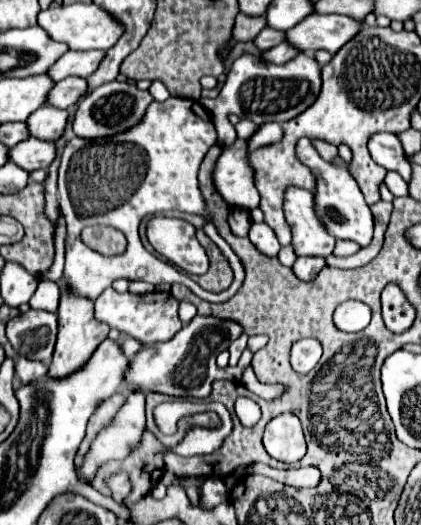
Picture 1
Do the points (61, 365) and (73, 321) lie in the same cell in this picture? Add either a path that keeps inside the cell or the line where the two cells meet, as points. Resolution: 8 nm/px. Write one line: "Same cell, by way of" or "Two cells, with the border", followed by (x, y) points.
Same cell, by way of (68, 343)

